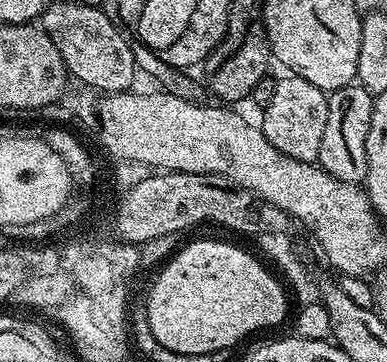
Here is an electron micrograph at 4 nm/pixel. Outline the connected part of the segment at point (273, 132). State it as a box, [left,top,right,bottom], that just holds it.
[261,76,328,163]

